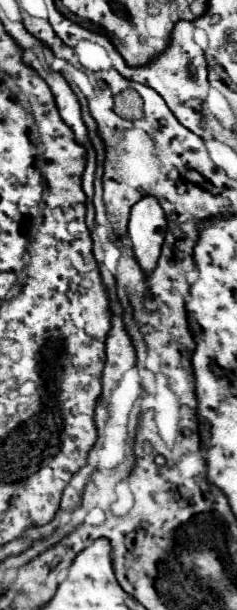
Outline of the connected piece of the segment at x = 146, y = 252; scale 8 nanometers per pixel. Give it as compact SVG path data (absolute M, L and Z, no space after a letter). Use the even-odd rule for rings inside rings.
M145 196L131 208L129 238L133 242L135 258L143 272L151 274L157 266L157 258L163 246L167 218L163 208L153 196Z

